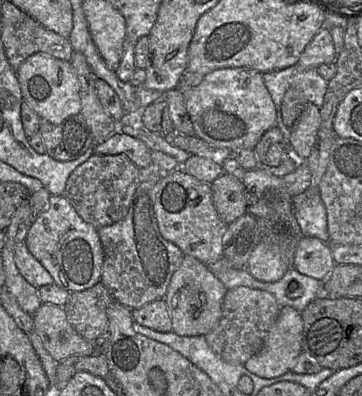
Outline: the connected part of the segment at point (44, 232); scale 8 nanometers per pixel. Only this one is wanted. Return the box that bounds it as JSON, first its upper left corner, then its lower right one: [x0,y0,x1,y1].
[24,195,104,293]

